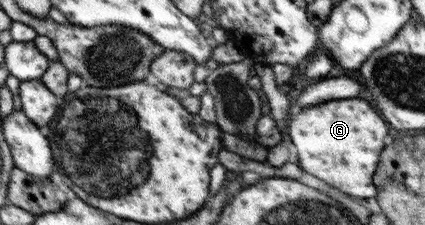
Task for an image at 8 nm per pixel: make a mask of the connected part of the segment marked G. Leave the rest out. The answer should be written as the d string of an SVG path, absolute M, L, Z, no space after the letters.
M370 99L328 100L310 107L302 106L290 115L287 134L296 149L302 172L318 177L346 195L366 200L376 197L372 173L376 171L382 149L390 143L390 123L382 121L380 111Z

